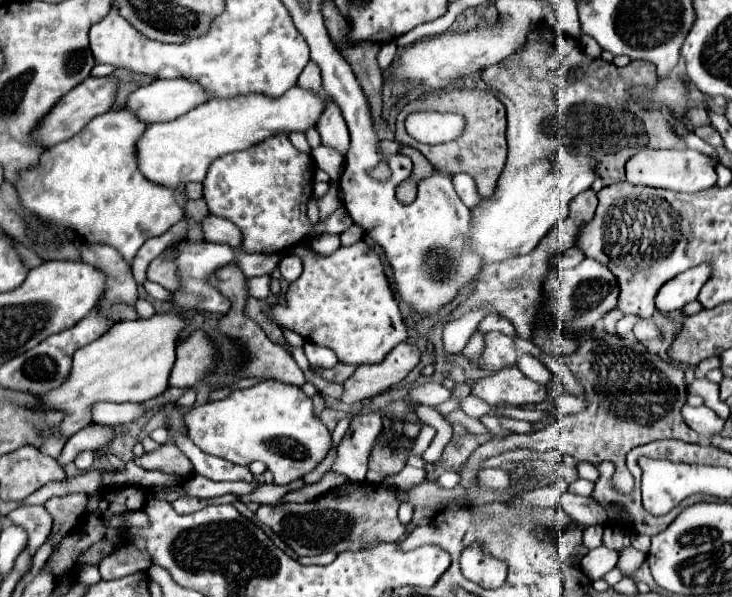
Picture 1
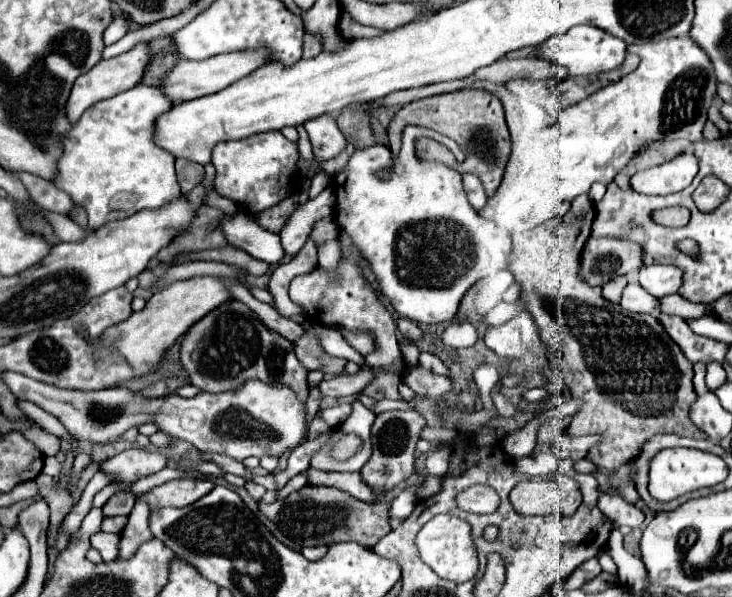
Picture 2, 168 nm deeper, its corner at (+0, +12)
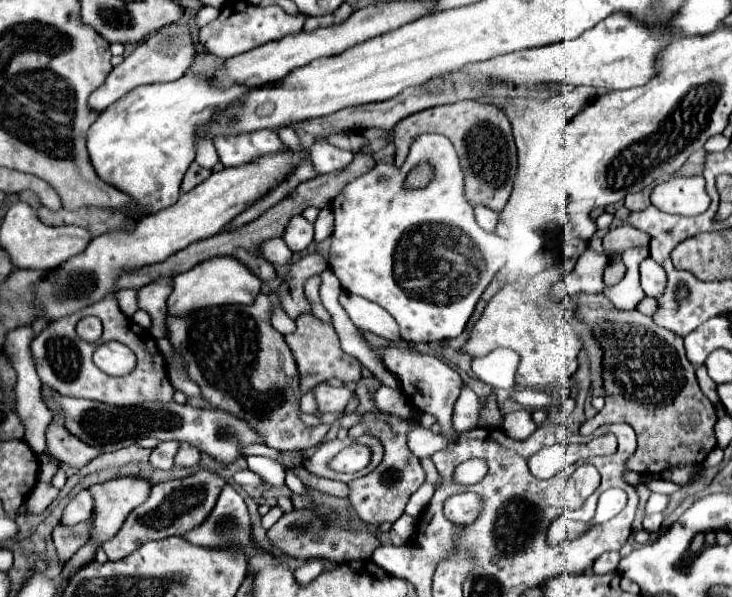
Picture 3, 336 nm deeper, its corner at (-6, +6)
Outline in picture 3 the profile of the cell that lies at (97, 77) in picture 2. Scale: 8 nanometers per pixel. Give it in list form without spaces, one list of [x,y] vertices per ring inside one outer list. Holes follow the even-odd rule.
[[[187,24],[163,26],[157,34],[151,34],[147,40],[143,40],[131,56],[127,56],[119,66],[113,68],[113,72],[109,74],[105,84],[99,90],[95,90],[95,94],[91,94],[91,98],[89,98],[91,108],[105,110],[107,106],[111,106],[113,102],[117,102],[121,96],[125,96],[127,92],[131,92],[137,86],[171,82],[171,80],[181,78],[193,64],[195,54],[197,54],[195,44],[193,44]]]

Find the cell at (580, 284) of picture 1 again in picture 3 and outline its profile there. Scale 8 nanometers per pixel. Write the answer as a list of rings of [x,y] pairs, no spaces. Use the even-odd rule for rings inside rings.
[[[619,226],[611,228],[607,236],[603,238],[603,248],[613,250],[613,252],[623,252],[631,246],[649,246],[649,234],[641,232],[633,226]]]

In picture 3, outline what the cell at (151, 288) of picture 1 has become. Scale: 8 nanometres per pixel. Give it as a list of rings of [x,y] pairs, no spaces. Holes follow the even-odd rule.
[[[275,292],[269,294],[271,298],[271,304],[273,304],[273,318],[271,318],[271,324],[277,332],[281,332],[283,336],[285,334],[291,334],[295,330],[295,322],[285,314],[285,310],[281,308],[281,302],[279,302],[279,296]]]

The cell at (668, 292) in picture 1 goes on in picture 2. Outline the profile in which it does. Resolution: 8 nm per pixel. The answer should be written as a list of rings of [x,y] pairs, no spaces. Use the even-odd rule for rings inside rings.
[[[649,266],[639,270],[639,284],[655,298],[675,294],[683,284],[683,270],[679,266]]]

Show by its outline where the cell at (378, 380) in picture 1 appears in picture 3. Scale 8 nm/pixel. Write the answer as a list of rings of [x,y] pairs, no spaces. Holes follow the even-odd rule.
[[[317,384],[313,388],[313,396],[315,396],[315,402],[317,402],[317,410],[321,414],[325,412],[343,412],[349,398],[353,396],[353,388],[349,386],[329,386],[329,384]]]

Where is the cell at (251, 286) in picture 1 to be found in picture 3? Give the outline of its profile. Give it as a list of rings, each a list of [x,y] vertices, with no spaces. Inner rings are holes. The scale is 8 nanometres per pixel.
[[[167,280],[153,282],[149,286],[143,286],[137,292],[137,304],[141,310],[145,310],[151,316],[151,328],[149,332],[159,340],[167,336],[167,296],[171,294],[171,284]]]

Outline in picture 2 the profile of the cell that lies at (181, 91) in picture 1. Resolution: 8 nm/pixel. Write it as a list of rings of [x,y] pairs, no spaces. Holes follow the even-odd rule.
[[[257,50],[257,52],[231,52],[231,54],[219,54],[213,56],[209,60],[201,60],[201,62],[189,62],[189,60],[179,60],[169,74],[161,80],[159,88],[165,92],[165,96],[177,104],[177,102],[187,102],[187,100],[195,100],[207,94],[215,94],[223,88],[227,88],[231,82],[247,76],[249,72],[253,72],[255,68],[259,68],[261,64],[267,62],[267,52],[265,50]]]

